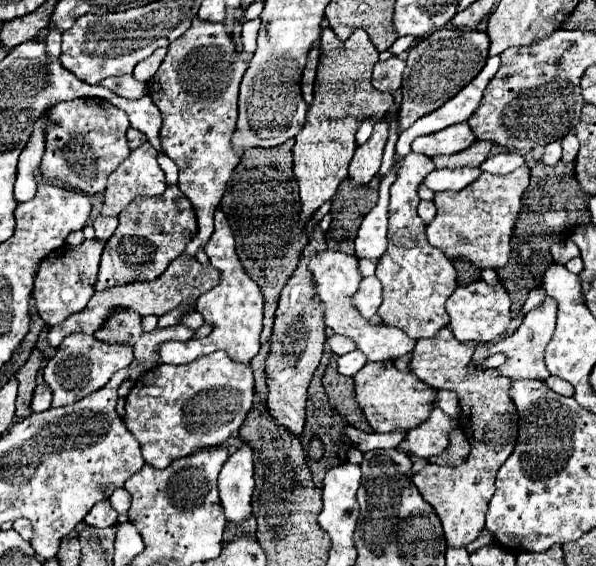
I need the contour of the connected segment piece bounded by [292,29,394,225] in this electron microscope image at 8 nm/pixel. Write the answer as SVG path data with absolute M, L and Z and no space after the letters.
M332 29L322 31L322 41L320 41L320 65L316 73L316 85L314 85L314 103L308 107L306 113L306 125L302 131L296 135L296 143L292 147L292 159L294 159L294 177L300 185L300 223L304 225L322 203L330 201L338 185L348 177L348 165L352 161L352 155L356 151L356 131L362 121L372 119L380 121L388 109L394 105L394 97L390 93L380 93L372 87L370 77L372 69L378 63L378 49L372 45L370 37L366 31L358 29L348 41L340 41Z

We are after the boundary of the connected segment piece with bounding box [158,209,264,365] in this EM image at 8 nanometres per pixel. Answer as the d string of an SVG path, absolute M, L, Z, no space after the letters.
M218 209L216 211L216 227L214 233L210 237L210 241L204 247L210 265L222 271L222 279L220 285L210 289L206 295L202 295L196 303L196 311L204 315L204 319L208 319L210 325L214 325L214 331L204 337L204 339L196 339L196 341L184 341L178 343L178 349L164 349L164 343L158 347L158 363L170 363L170 365L184 365L194 361L200 355L208 355L214 353L218 349L226 351L232 359L240 361L240 363L250 363L252 357L258 353L260 349L260 333L262 333L262 311L264 311L264 297L260 287L246 275L238 253L236 253L236 243L234 243L234 235L232 229L224 217L224 213Z

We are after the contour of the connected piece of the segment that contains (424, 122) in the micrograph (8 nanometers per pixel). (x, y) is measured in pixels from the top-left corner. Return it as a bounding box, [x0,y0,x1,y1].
[380,57,500,197]

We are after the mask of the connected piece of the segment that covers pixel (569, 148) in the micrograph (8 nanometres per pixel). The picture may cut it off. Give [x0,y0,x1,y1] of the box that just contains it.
[562,133,578,163]

